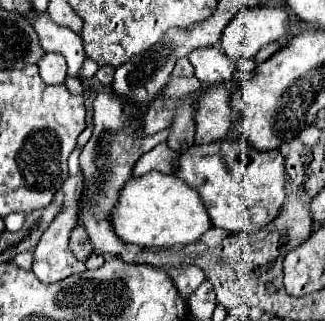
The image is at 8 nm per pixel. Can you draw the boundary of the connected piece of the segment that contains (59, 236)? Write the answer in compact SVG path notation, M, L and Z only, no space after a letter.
M63 209L43 233L33 261L33 273L43 283L55 283L69 275L83 273L85 263L77 261L67 247L69 233L77 221L77 209Z

